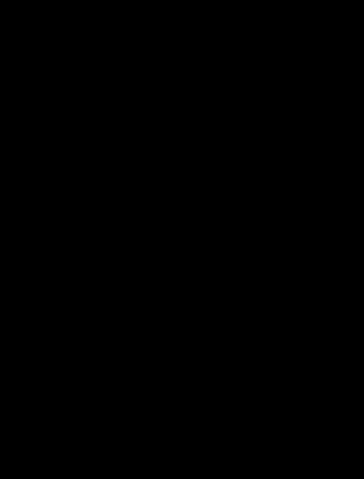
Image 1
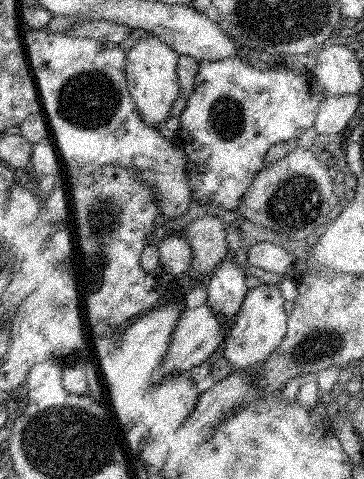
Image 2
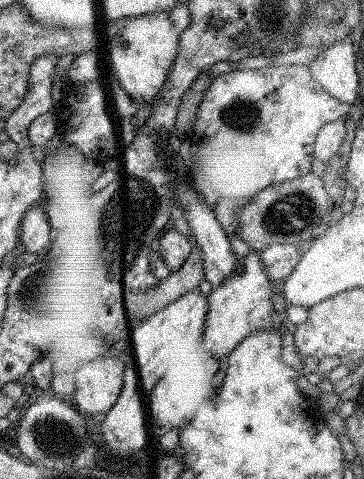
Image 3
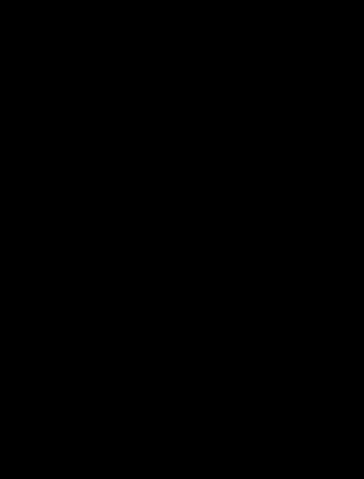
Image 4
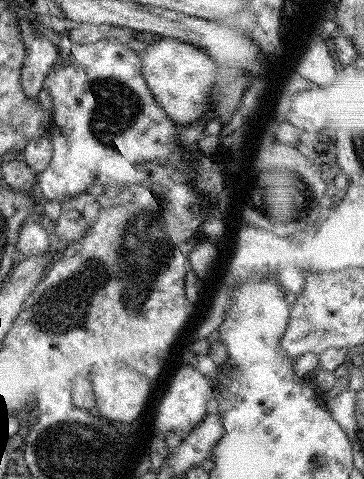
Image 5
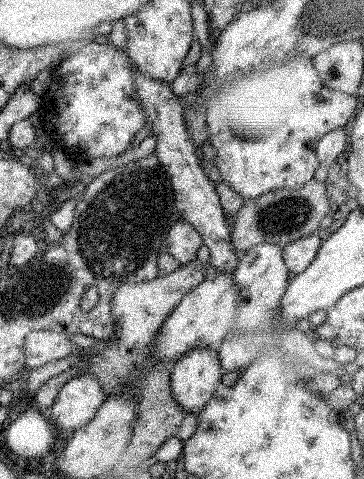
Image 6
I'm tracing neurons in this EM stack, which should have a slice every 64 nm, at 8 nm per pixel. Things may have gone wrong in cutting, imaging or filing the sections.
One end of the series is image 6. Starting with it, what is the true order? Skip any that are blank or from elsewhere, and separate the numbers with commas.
6, 3, 5, 2

